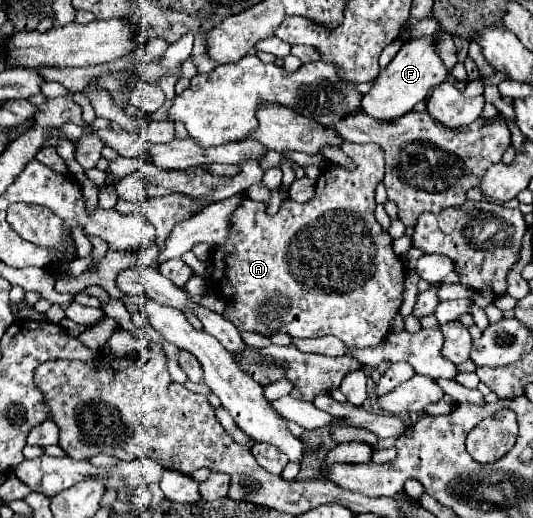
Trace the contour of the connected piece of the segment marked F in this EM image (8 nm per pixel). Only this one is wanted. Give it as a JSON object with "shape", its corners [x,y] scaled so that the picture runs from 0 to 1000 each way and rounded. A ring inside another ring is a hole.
{"shape":[[[816,66],[764,77],[752,89],[752,97],[745,100],[745,108],[734,116],[734,124],[715,135],[704,170],[692,181],[685,181],[685,189],[677,193],[677,205],[681,205],[685,220],[711,228],[711,232],[749,228],[749,224],[771,216],[782,197],[797,193],[805,174],[812,166],[827,162],[839,151],[839,143],[842,139],[824,108],[824,97],[820,97],[820,69]]]}

